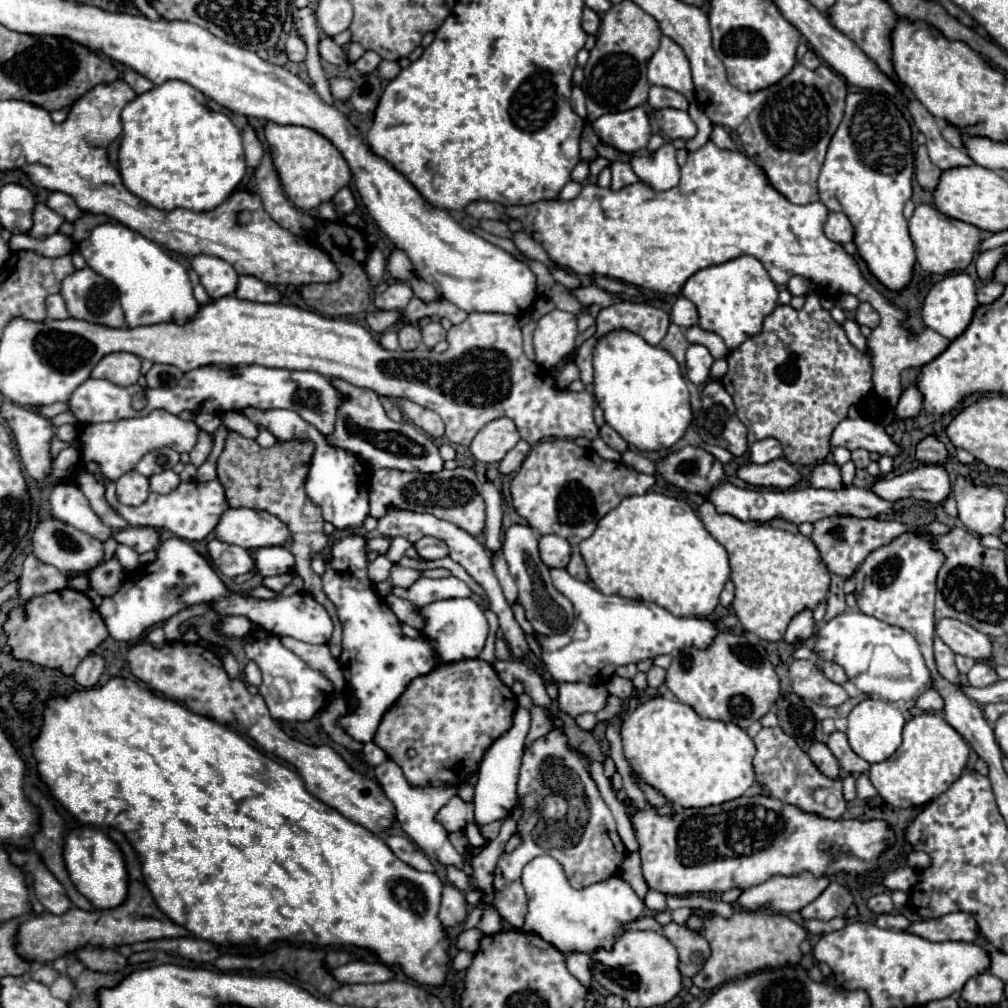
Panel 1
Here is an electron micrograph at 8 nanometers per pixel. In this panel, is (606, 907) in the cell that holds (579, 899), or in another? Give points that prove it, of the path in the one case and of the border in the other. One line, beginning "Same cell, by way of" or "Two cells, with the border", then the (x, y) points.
Same cell, by way of (590, 911)

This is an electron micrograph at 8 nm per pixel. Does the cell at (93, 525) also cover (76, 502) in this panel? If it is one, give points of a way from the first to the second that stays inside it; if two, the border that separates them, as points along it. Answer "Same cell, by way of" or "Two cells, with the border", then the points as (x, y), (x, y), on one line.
Same cell, by way of (82, 515)

